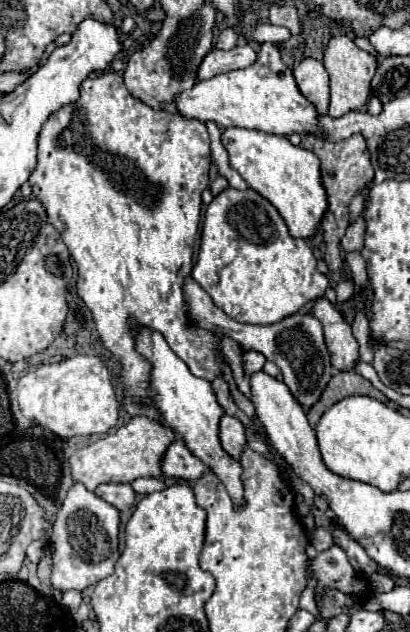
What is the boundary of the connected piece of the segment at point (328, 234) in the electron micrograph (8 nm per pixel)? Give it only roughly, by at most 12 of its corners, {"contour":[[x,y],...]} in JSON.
{"contour":[[361,134],[301,146],[321,160],[327,212],[319,232],[325,262],[343,274],[339,240],[349,202],[373,178]]}

